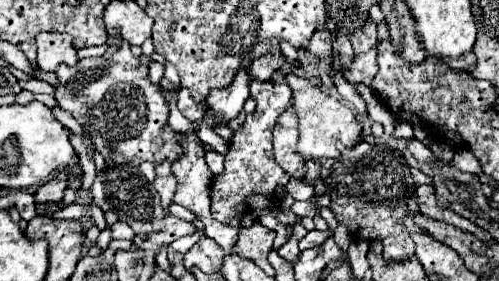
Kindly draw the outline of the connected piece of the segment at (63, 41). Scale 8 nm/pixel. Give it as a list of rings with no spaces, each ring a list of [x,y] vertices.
[[[42,32],[36,36],[36,48],[38,48],[38,66],[44,72],[54,72],[58,64],[74,66],[78,62],[76,48],[72,46],[70,34],[60,32]]]

